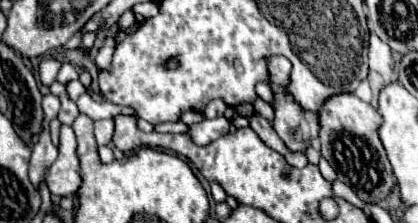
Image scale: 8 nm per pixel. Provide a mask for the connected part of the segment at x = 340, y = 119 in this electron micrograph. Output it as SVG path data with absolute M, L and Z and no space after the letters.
M338 94L324 102L320 110L320 152L332 164L346 186L350 186L358 198L368 204L378 204L388 198L394 188L394 172L388 162L386 150L378 138L378 128L382 124L380 114L354 94Z

